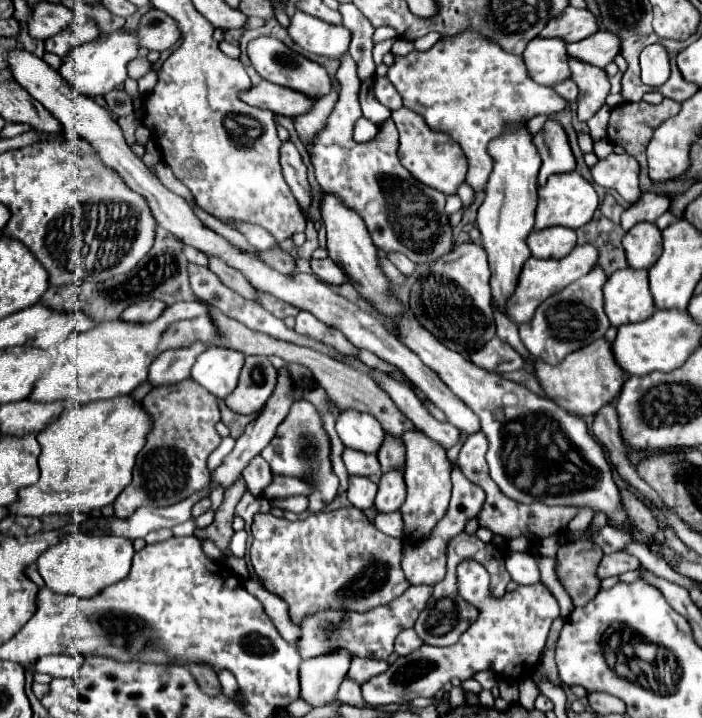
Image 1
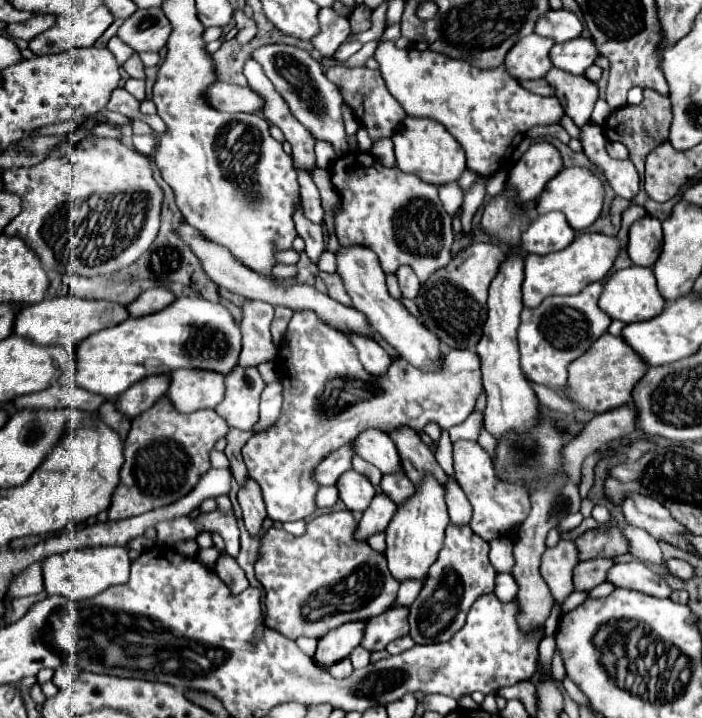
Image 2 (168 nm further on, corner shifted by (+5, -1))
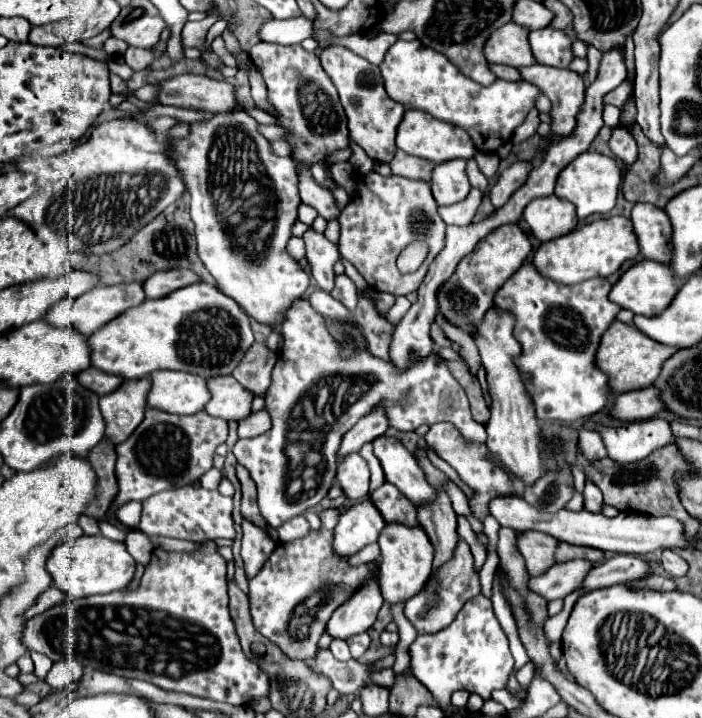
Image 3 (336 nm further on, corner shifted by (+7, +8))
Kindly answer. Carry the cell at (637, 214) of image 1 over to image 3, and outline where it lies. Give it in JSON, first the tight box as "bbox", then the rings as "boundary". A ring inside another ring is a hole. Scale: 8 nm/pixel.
{"bbox":[534,216,640,284],"boundary":[[[610,216],[610,218],[596,220],[592,224],[586,224],[582,228],[576,228],[566,236],[544,242],[534,254],[534,264],[544,276],[560,284],[578,284],[594,276],[606,278],[614,274],[626,260],[636,258],[638,252],[640,248],[638,248],[632,222],[624,216]]]}

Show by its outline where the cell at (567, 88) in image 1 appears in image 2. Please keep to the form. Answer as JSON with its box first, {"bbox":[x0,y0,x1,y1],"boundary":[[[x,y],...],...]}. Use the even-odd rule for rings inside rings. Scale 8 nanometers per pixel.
{"bbox":[520,79,554,95],"boundary":[[[536,79],[536,81],[520,81],[522,87],[536,95],[554,95],[554,87],[546,83],[546,79]]]}

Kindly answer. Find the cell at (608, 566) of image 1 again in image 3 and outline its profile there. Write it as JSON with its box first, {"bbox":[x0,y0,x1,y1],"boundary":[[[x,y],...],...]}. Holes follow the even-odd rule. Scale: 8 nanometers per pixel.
{"bbox":[528,560,592,602],"boundary":[[[572,560],[564,564],[554,564],[538,576],[530,576],[528,590],[546,598],[548,602],[556,598],[564,598],[566,594],[574,592],[580,586],[580,580],[586,576],[588,568],[592,568],[588,560]]]}

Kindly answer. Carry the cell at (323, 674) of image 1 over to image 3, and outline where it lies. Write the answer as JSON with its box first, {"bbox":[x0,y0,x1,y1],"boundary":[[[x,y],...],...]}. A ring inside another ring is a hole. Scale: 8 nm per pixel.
{"bbox":[326,576,384,640],"boundary":[[[372,576],[340,608],[334,610],[326,630],[334,638],[344,638],[344,640],[352,634],[366,632],[374,624],[382,604],[384,600],[380,596],[378,580],[376,576]]]}

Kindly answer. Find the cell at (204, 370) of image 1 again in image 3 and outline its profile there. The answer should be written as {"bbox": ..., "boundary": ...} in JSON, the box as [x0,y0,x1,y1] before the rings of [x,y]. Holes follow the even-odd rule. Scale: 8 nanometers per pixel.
{"bbox":[148,370,208,414],"boundary":[[[156,370],[148,374],[150,380],[150,392],[148,392],[148,406],[154,410],[162,410],[168,414],[196,414],[200,412],[208,402],[208,388],[206,380],[200,380],[200,376],[192,376],[186,372],[172,372],[172,370]]]}

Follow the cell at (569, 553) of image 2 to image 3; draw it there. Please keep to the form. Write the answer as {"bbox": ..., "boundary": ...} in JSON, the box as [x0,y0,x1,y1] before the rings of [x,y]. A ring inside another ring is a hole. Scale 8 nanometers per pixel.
{"bbox":[516,532,556,576],"boundary":[[[518,532],[516,534],[516,546],[518,552],[524,558],[526,570],[530,576],[540,574],[544,568],[550,568],[554,564],[552,552],[556,552],[556,540],[544,532]]]}

